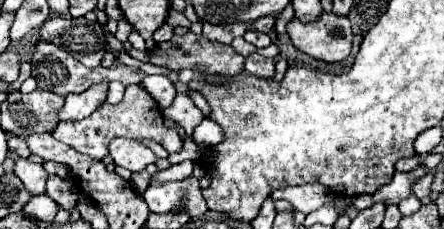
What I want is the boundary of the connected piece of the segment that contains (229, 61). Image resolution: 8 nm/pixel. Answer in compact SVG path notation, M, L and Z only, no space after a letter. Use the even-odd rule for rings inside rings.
M187 32L185 36L173 36L167 42L155 44L155 48L149 50L147 56L149 56L151 64L159 64L169 70L191 68L191 70L199 70L203 74L223 74L223 76L235 76L235 74L243 72L243 64L245 64L245 58L241 54L237 54L229 44L209 42L203 36L197 36L193 32Z

